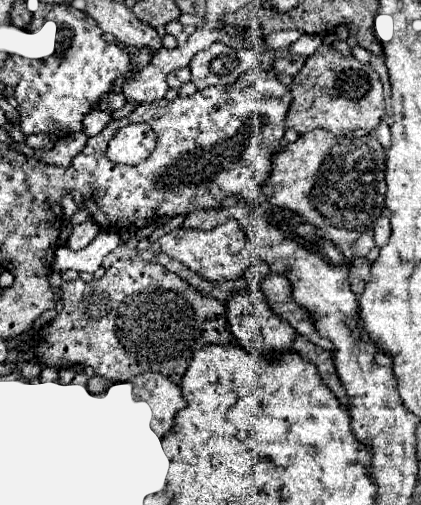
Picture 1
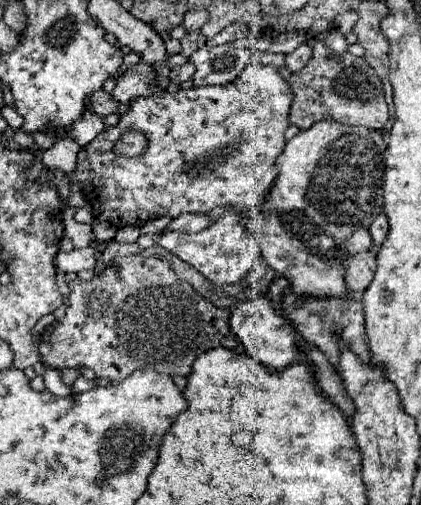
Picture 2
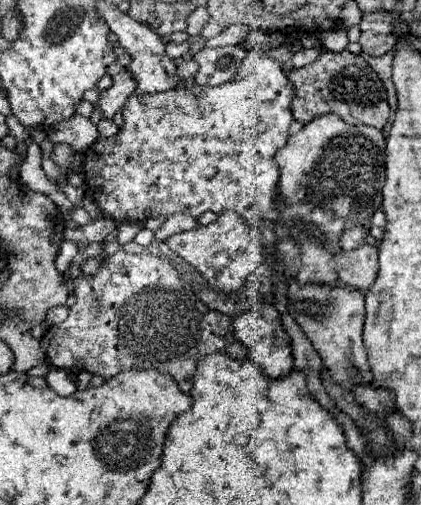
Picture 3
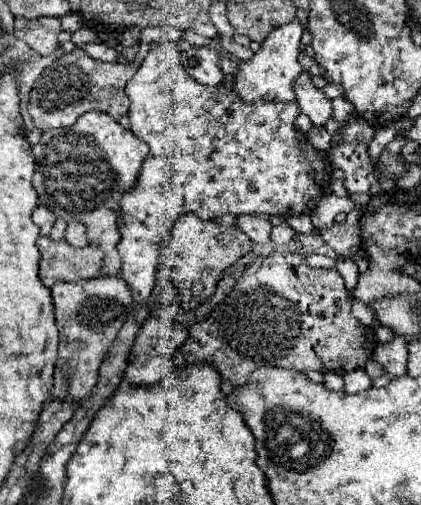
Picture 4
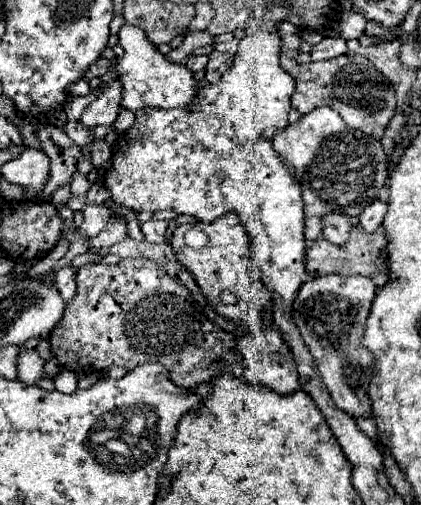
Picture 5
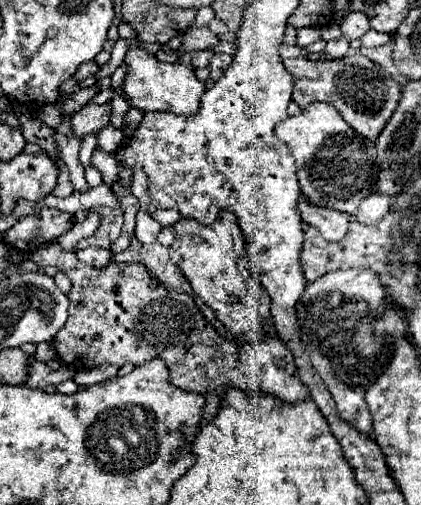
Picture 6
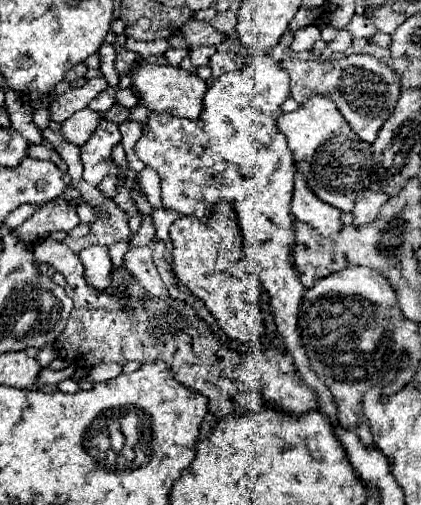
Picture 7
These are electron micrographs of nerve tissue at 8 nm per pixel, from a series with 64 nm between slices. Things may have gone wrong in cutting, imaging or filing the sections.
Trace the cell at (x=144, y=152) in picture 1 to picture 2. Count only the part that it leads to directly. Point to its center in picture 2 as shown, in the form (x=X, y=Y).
(x=133, y=143)

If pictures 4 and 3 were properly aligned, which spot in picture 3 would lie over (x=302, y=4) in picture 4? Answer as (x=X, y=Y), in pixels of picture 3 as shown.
(x=118, y=4)

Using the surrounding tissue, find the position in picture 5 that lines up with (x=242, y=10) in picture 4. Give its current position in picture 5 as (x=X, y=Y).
(x=178, y=10)

